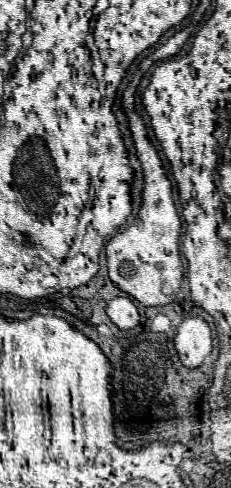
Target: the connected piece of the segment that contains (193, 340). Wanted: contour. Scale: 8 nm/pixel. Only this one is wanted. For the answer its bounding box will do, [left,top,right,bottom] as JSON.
[174,318,212,368]

